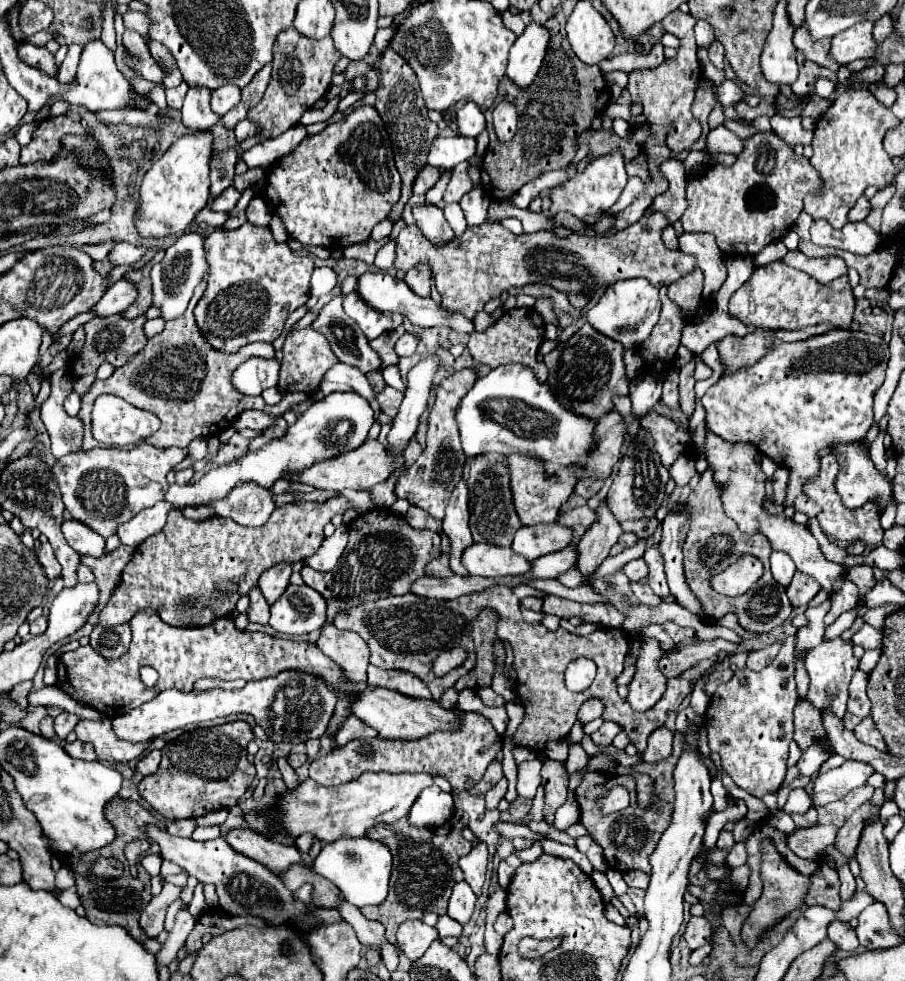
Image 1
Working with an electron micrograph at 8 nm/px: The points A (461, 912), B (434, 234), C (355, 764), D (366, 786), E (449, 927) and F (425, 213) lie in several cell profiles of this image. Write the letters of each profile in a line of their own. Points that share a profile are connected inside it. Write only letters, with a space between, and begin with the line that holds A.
A
B F
C
D
E

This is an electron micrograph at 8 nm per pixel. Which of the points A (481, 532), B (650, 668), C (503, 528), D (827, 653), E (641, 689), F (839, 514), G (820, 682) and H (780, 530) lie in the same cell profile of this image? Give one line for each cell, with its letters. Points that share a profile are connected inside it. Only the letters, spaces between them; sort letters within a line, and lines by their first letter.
A C
B E
D G
F
H

